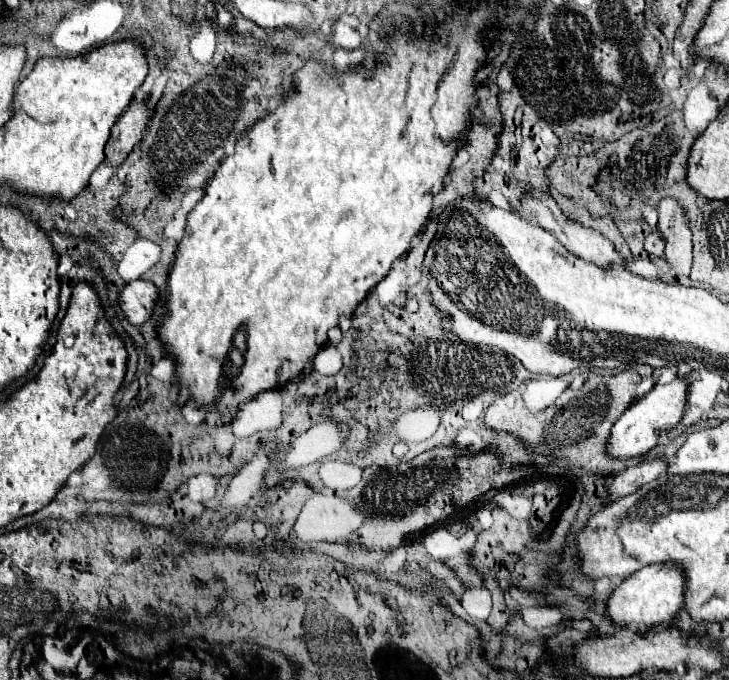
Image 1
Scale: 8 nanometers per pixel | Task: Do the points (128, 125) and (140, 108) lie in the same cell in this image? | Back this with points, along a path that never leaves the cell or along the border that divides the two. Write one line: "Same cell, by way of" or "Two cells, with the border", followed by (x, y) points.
Same cell, by way of (131, 114)

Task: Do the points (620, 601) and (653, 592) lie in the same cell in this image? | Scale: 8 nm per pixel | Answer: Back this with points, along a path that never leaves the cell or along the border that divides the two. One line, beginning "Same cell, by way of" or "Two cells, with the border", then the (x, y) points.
Same cell, by way of (639, 602)

